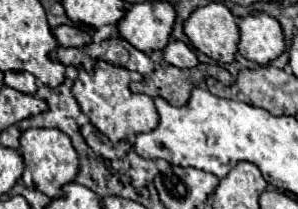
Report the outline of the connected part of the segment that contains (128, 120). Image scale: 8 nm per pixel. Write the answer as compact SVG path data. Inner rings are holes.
M101 64L101 66L95 66L95 70L93 70L91 76L89 76L89 74L81 74L81 76L75 80L75 84L73 84L73 96L77 98L81 110L89 116L91 124L93 124L99 132L103 132L111 142L119 142L119 140L123 140L123 138L127 138L127 136L131 136L131 134L149 132L149 130L153 130L153 128L157 126L157 122L159 122L159 114L157 114L157 108L155 108L155 104L153 104L153 98L147 96L147 94L135 94L135 92L129 90L129 82L140 82L143 80L143 76L138 72L130 72L133 74L133 80L129 78L129 70L125 70L125 68L115 66L115 72L111 74L111 70L105 70L103 64Z

